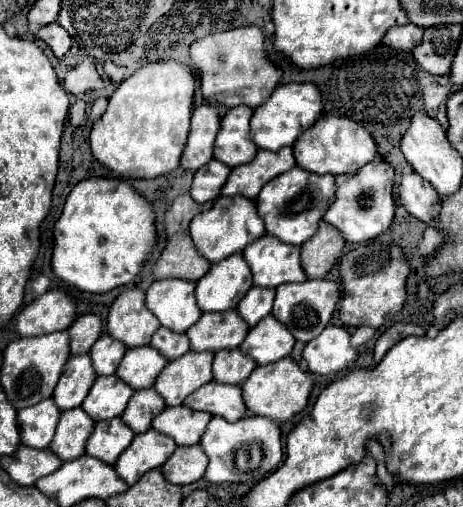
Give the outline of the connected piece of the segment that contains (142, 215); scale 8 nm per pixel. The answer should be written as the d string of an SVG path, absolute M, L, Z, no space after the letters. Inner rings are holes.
M87 178L81 180L67 196L61 218L55 224L55 248L53 248L53 270L67 284L83 292L109 292L117 286L129 284L143 268L147 258L157 246L155 210L127 180L119 178Z

